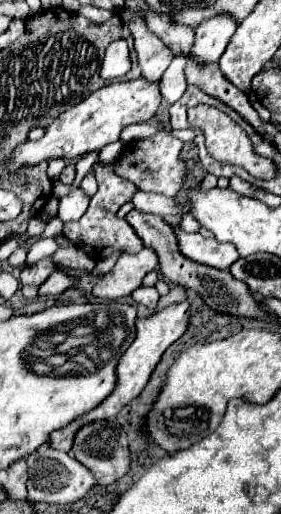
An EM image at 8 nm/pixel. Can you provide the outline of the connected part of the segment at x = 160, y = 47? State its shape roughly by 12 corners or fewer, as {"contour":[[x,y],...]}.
{"contour":[[133,19],[135,51],[149,81],[159,81],[175,55],[145,21]]}

